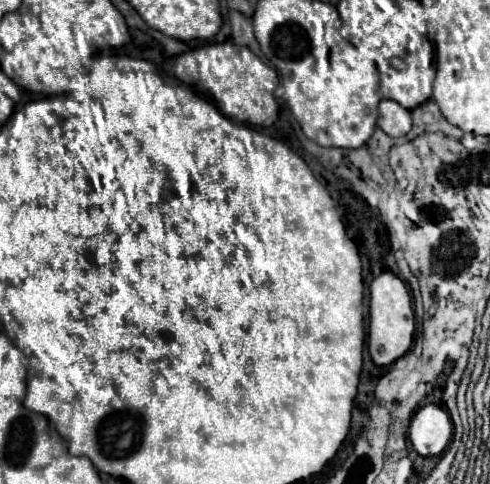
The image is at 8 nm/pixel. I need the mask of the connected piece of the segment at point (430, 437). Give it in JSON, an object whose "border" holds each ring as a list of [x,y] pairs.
{"border":[[[427,404],[415,412],[409,426],[409,440],[421,456],[441,454],[453,436],[453,424],[447,412],[437,404]]]}

